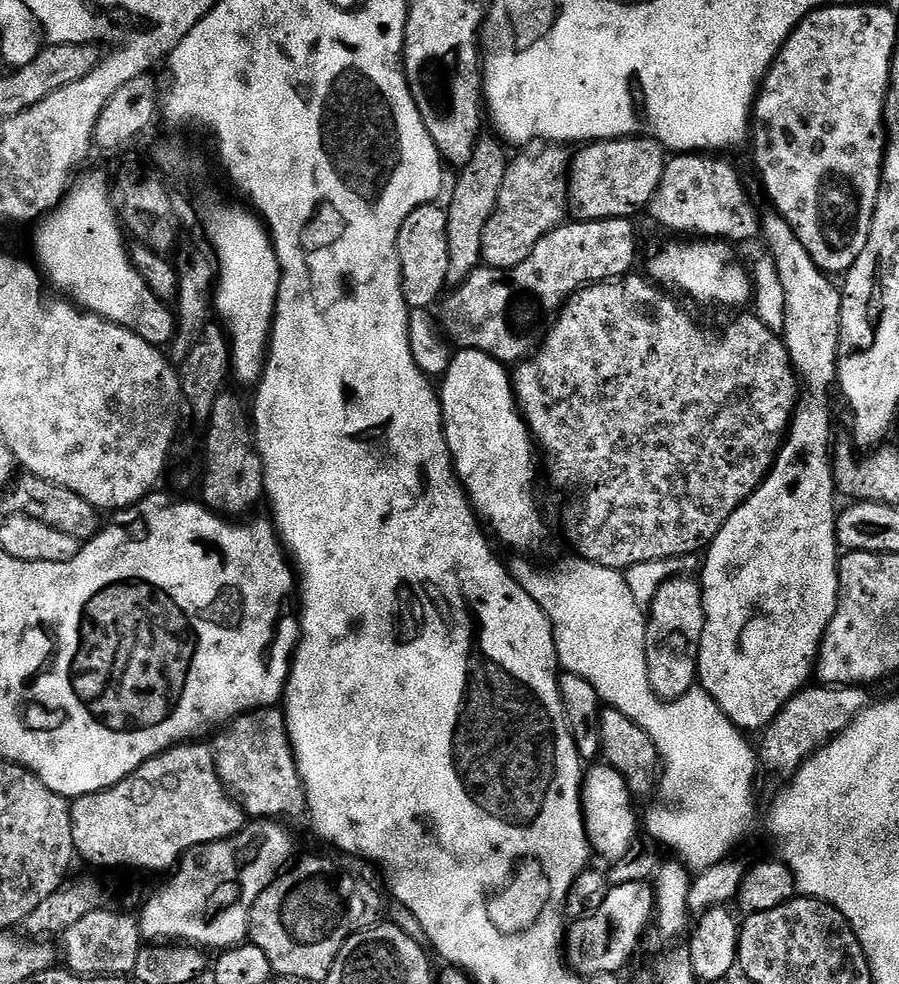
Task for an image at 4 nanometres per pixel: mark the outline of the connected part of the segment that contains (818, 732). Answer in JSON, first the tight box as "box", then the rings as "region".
{"box":[758,683,870,778],"region":[[[817,683],[816,688],[813,686],[805,686],[799,692],[794,694],[794,698],[790,698],[790,702],[786,702],[786,706],[778,713],[775,720],[763,729],[762,737],[764,741],[758,747],[758,760],[768,772],[773,772],[776,776],[784,776],[783,778],[790,778],[796,772],[797,768],[802,767],[806,760],[823,744],[828,744],[835,736],[842,730],[846,730],[846,726],[850,726],[850,722],[862,709],[867,708],[870,703],[868,697],[869,689],[864,686],[857,686],[855,684],[821,684]]]}

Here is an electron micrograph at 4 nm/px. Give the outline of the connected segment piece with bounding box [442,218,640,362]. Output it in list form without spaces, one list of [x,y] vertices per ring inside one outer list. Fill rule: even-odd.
[[[610,218],[609,220],[582,220],[577,219],[576,224],[571,222],[565,222],[560,227],[550,230],[547,234],[542,237],[538,243],[534,246],[534,250],[530,250],[530,254],[522,262],[518,262],[518,266],[513,268],[490,268],[487,266],[481,266],[476,269],[475,272],[470,274],[470,278],[466,278],[464,283],[459,285],[455,289],[456,292],[452,297],[447,297],[448,305],[444,308],[444,324],[442,320],[442,328],[445,333],[450,337],[452,335],[451,343],[459,346],[461,349],[466,348],[477,348],[479,352],[488,352],[491,356],[495,356],[497,360],[501,362],[519,362],[527,360],[537,348],[540,347],[545,335],[545,325],[549,323],[559,313],[560,309],[563,308],[565,300],[568,300],[572,295],[578,291],[579,288],[585,288],[587,284],[599,284],[602,280],[614,280],[617,276],[626,276],[633,271],[632,268],[636,264],[636,255],[640,252],[640,236],[636,233],[636,228],[632,225],[633,221],[628,218]]]

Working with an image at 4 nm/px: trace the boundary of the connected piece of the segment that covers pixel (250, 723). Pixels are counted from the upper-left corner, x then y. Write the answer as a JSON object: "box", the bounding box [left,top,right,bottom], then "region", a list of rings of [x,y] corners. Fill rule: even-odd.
{"box":[214,706,306,818],"region":[[[265,706],[246,712],[243,716],[237,716],[220,734],[216,744],[214,743],[220,779],[239,797],[242,801],[242,807],[249,817],[284,818],[280,816],[301,815],[303,817],[305,815],[306,791],[304,781],[300,779],[300,768],[296,765],[296,751],[292,749],[292,738],[288,734],[285,713],[279,707]]]}

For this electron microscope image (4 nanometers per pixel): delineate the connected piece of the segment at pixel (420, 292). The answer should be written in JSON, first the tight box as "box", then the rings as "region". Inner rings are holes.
{"box":[397,203,450,310],"region":[[[439,203],[423,204],[406,222],[400,231],[397,250],[400,251],[402,274],[404,275],[404,296],[408,299],[409,309],[428,310],[431,304],[445,295],[444,288],[449,287],[448,271],[450,270],[450,246],[448,245],[448,214]]]}

